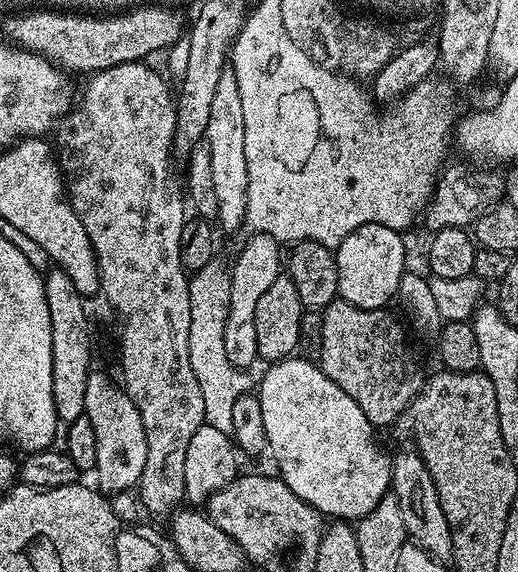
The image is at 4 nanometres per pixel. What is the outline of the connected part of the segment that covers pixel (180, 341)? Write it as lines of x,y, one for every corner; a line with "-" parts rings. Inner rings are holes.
127,61
126,63
118,63
109,69
102,69
99,73
91,74
87,78
88,86
84,89
84,94
79,94
78,100
73,104
72,108
68,110
65,117
60,118
58,124
55,126
54,134
56,133
56,141
54,140
54,148
56,156
60,162
60,172
64,174
64,184
68,195
68,201
74,207
74,211
78,215
78,219
82,219
82,227
86,227
86,235
90,235
90,243
96,252
96,266
100,268
100,289
102,293
108,296
110,304
116,308
118,316
124,320
124,326
120,329
120,373
124,390
130,395
130,399
134,399
134,407
138,407
138,415
142,415
142,427
146,427
146,467
142,467
142,471
138,474
138,492
140,494
140,502
144,504
145,514
156,517
164,517
164,519
171,518
172,514
177,509
181,508
182,502
185,500
184,484
186,483
186,447
190,447
190,439
194,439
194,431
198,431
198,427
205,424
204,412
206,411
206,403
202,403
202,387
198,387
198,375
194,375
194,367
190,367
190,287
188,282
190,280
189,274
186,272
183,263
180,261
180,240
182,239
182,227
186,220
184,214
184,201
186,205
186,197
183,192
180,193
176,190
176,177
172,174
172,161
174,162
174,154
172,152
172,144
174,143
174,127
176,126
176,99
173,90
168,90
168,85
155,73
154,70
148,66
144,61

